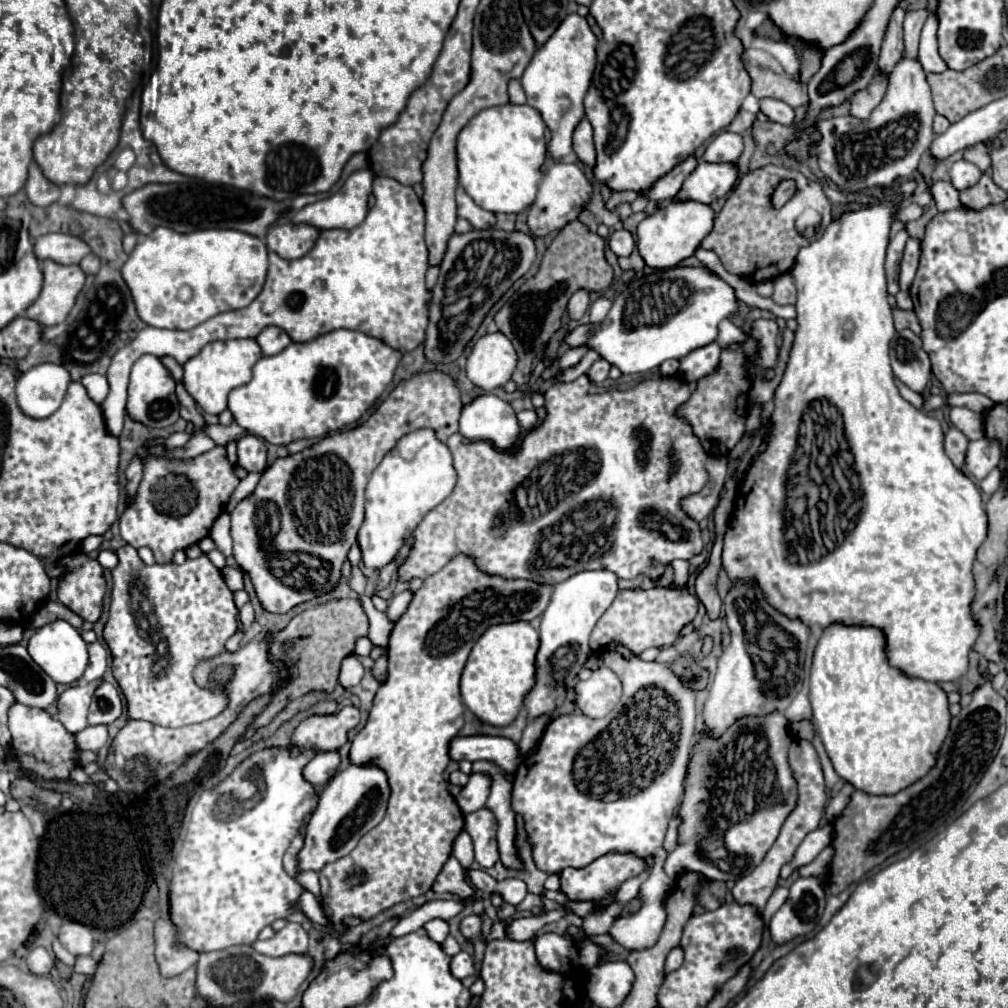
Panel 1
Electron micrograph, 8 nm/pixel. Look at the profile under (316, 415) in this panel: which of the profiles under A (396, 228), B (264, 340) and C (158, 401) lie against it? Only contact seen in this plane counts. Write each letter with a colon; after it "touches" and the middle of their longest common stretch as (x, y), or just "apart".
A: touches (352, 329)
B: touches (279, 351)
C: apart

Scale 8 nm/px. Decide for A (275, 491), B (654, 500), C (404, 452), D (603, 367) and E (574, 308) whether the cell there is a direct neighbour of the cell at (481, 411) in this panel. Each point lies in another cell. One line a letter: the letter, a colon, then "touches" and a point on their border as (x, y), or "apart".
A: touches (459, 417)
B: touches (490, 441)
C: apart
D: apart
E: apart

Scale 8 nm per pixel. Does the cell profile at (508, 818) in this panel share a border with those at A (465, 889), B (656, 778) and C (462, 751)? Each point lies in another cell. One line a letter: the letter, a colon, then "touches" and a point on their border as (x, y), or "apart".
A: apart
B: touches (510, 799)
C: touches (491, 762)

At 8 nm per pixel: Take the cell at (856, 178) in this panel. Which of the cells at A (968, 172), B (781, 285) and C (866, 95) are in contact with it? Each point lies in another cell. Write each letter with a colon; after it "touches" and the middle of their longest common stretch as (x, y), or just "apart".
A: apart
B: apart
C: touches (876, 106)

